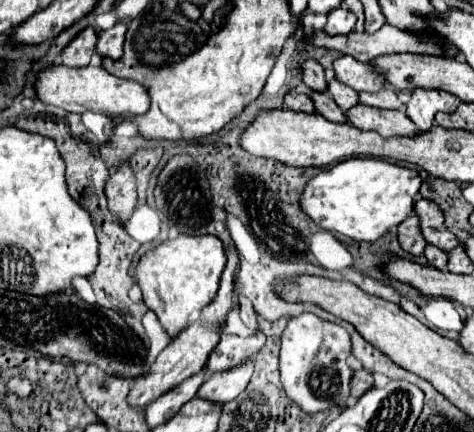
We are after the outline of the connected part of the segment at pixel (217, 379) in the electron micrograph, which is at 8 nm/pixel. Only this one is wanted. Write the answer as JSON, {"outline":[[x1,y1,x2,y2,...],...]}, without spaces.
{"outline":[[250,358,220,374,208,374,210,378,204,380,204,384,198,390,198,396,208,398,212,402,220,402,220,404,230,402,240,392,244,392,246,384,252,378,252,370,254,370,254,360]]}

